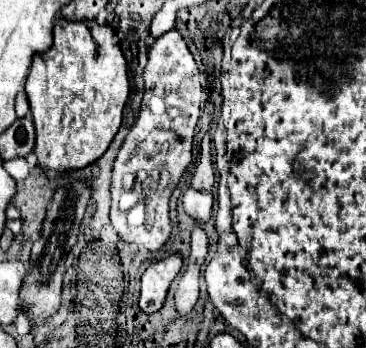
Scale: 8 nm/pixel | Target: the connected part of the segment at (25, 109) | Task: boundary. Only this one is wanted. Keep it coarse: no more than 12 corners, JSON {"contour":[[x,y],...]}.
{"contour":[[20,90],[16,96],[16,114],[18,118],[28,116],[26,92]]}

